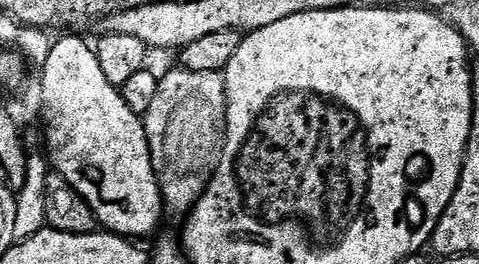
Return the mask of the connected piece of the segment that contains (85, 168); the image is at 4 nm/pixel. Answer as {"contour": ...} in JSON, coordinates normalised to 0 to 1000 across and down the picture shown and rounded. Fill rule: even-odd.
{"contour":[[[134,136],[127,152],[119,148],[104,189],[104,220],[96,220],[96,250],[81,277],[84,292],[84,371],[81,405],[92,405],[92,530],[100,542],[96,564],[98,602],[104,610],[106,633],[129,659],[129,674],[138,674],[138,689],[146,689],[146,705],[154,705],[154,720],[163,720],[163,735],[171,735],[171,750],[180,750],[180,765],[188,780],[188,795],[196,795],[203,837],[223,875],[238,879],[246,894],[261,902],[292,902],[284,894],[309,894],[334,848],[334,814],[344,814],[347,777],[342,750],[334,735],[334,697],[326,682],[326,663],[317,640],[317,602],[313,598],[313,568],[309,564],[309,527],[305,523],[305,492],[294,443],[280,432],[280,417],[271,417],[271,402],[263,402],[263,386],[251,364],[248,330],[230,311],[221,311],[221,280],[213,280],[213,250],[205,250],[205,220],[200,216],[200,186],[190,163],[182,167],[167,136]]]}

